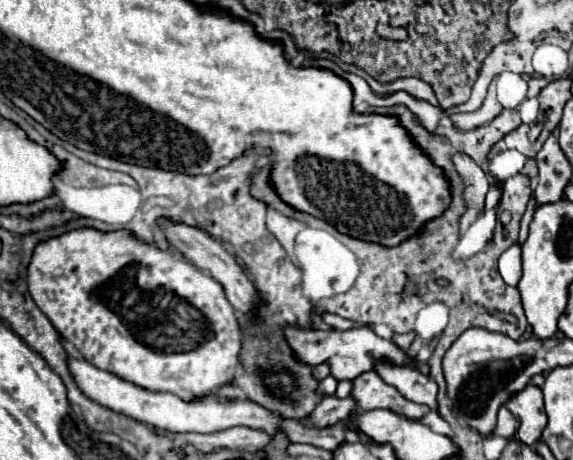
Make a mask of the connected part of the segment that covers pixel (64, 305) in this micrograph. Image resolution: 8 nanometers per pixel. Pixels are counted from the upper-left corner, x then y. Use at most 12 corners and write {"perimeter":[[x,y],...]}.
{"perimeter":[[129,232],[35,248],[87,362],[185,400],[231,382],[223,286]]}

